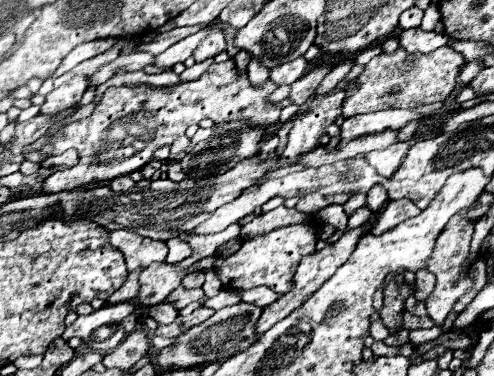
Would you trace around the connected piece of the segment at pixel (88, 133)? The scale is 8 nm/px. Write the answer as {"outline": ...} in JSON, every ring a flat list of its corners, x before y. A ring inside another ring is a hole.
{"outline":[[228,58,226,62,212,62,210,68,192,82,180,82,176,86,170,88,156,88,156,86,148,86,148,84,138,84,138,86,122,86,122,88,108,88,96,110,82,120,76,122,68,122,62,128,58,128,58,132,54,134,44,134,40,136,34,144,26,146,24,152,28,150,42,150,42,144,52,144,52,150,56,150,54,154,62,154,68,148,78,150,80,154,80,162,74,168,62,168,60,172,52,174,50,178,44,180,44,192,62,192,62,190,74,190,78,186,84,184,92,184,92,182,108,182,112,178,130,174,138,168,142,168,144,164,148,164,148,160,152,160,152,154,162,146,162,144,172,144,176,138,184,136,186,128,192,124,198,124,202,118,210,118,214,124,226,124,232,120,250,120,256,126,274,126,280,118,280,106,268,102,268,96,276,90,276,84,272,84,272,80,266,80,262,86,254,86,246,72,238,72,234,58]]}

